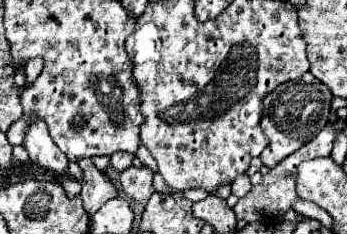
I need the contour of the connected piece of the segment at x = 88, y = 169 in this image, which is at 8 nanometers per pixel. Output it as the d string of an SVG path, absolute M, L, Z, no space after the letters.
M81 159L79 167L83 171L83 189L81 189L83 207L85 207L85 211L89 215L93 215L109 199L119 197L119 193L117 193L115 185L107 179L107 175L95 169L95 165L91 163L91 159Z

